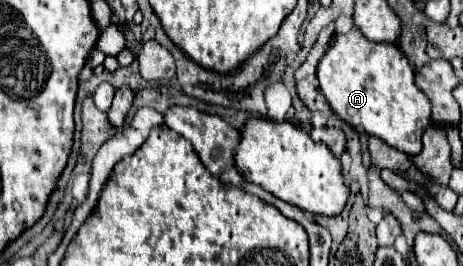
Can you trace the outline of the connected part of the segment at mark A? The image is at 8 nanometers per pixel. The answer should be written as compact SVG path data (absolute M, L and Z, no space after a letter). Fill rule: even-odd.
M351 29L345 35L335 35L333 45L323 55L317 65L319 89L329 101L331 109L349 125L365 129L367 135L379 137L387 145L393 145L401 153L415 157L421 153L421 135L431 125L431 103L429 97L415 85L413 81L413 67L409 65L407 57L399 51L393 43L371 43L367 41L357 29Z

